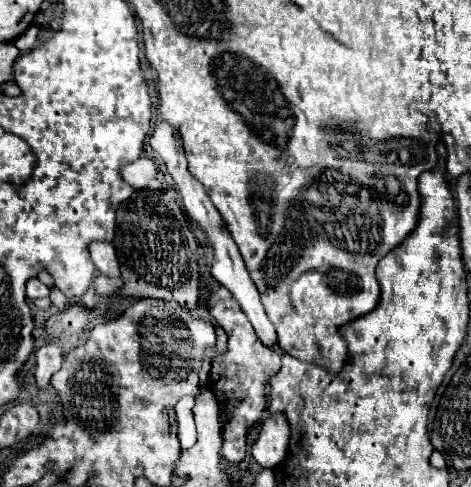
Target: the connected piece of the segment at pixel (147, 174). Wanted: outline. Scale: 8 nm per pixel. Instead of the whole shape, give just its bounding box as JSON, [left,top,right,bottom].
[122,156,158,190]

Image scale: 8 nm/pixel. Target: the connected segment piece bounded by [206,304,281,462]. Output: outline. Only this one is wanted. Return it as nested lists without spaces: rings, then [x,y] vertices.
[[[206,304],[210,314],[228,334],[228,352],[214,358],[210,372],[210,386],[220,396],[220,412],[230,416],[228,426],[224,428],[222,458],[228,462],[240,462],[246,454],[246,432],[254,422],[266,418],[266,380],[279,371],[281,355],[272,348],[260,344],[250,320],[238,304]]]

